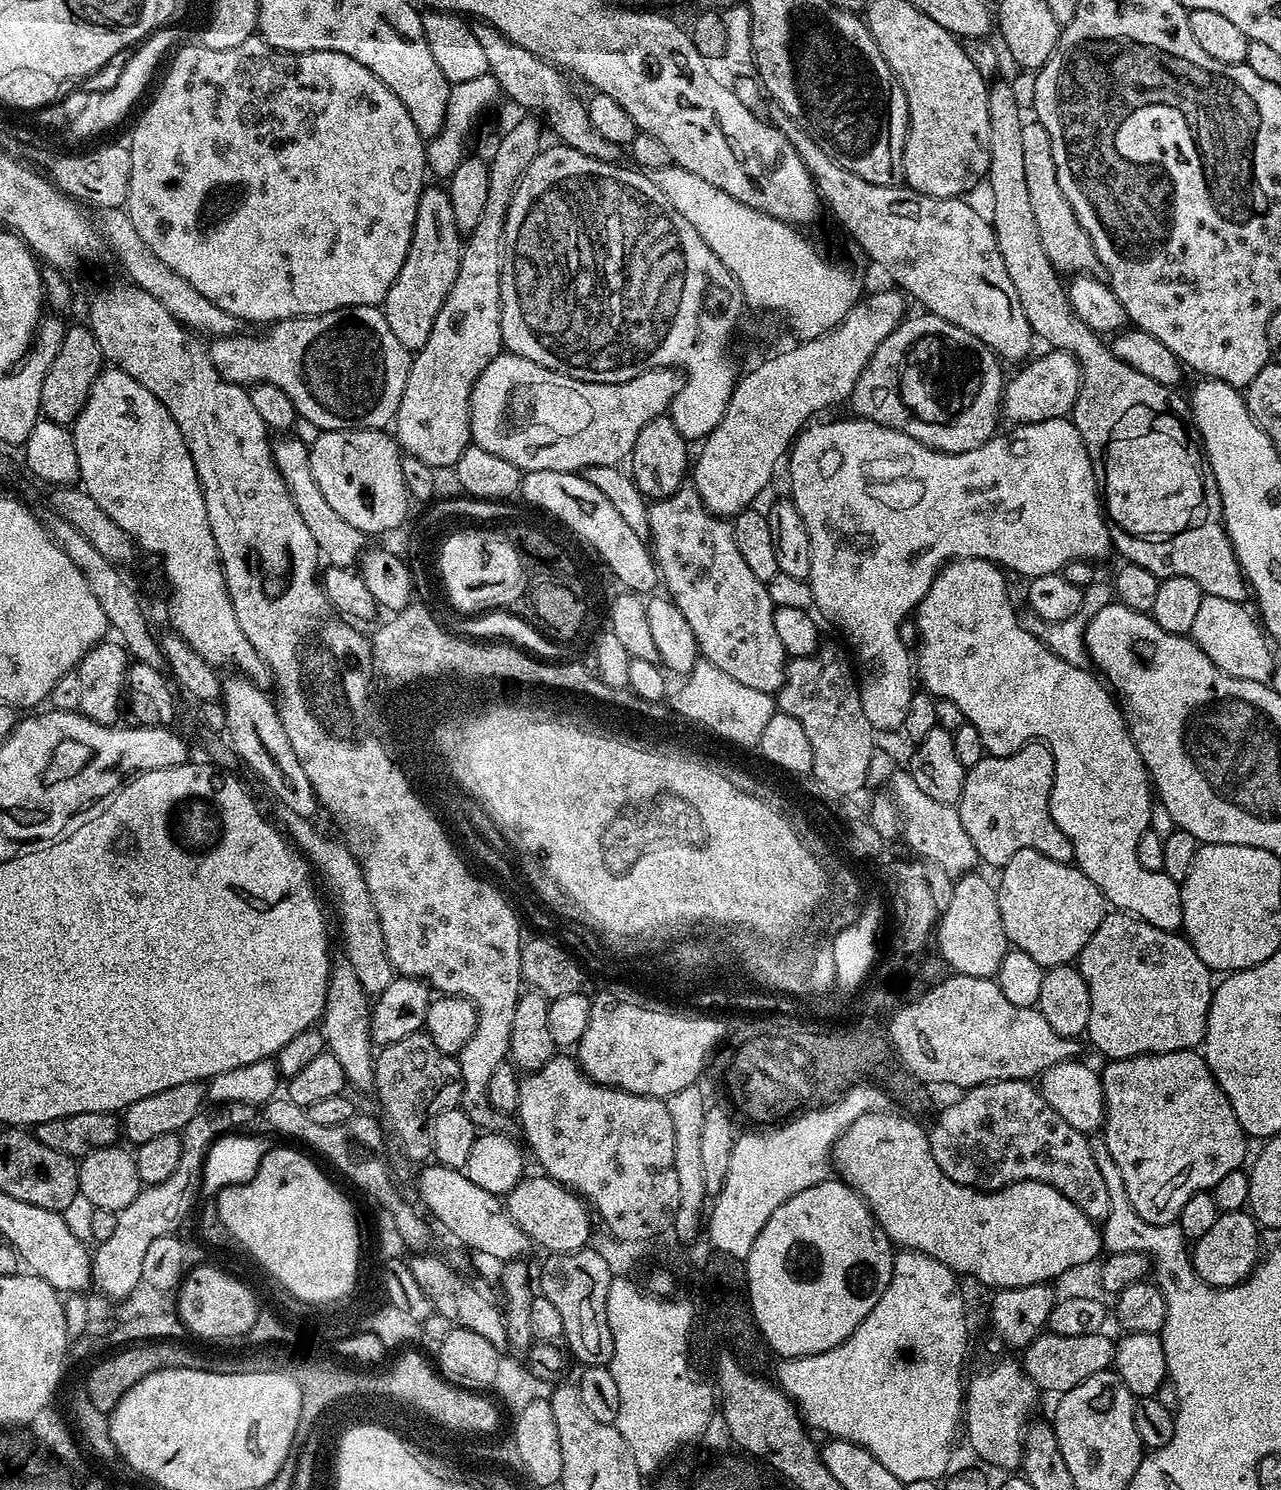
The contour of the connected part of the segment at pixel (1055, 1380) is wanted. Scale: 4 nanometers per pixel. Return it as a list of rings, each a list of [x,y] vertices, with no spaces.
[[[1095,1332],[1082,1334],[1082,1338],[1062,1338],[1051,1334],[1041,1334],[1028,1343],[1022,1352],[1022,1367],[1025,1374],[1036,1383],[1041,1393],[1069,1392],[1078,1382],[1086,1382],[1090,1374],[1107,1372],[1114,1364],[1114,1340],[1108,1334]]]

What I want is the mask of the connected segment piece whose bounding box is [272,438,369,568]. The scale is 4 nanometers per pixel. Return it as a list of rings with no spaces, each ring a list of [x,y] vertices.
[[[288,438],[275,441],[272,456],[276,459],[278,470],[294,498],[294,506],[298,506],[298,514],[302,514],[302,522],[306,522],[321,557],[331,567],[352,568],[369,547],[369,537],[362,530],[358,530],[358,526],[350,526],[350,522],[346,522],[346,518],[342,518],[334,510],[334,506],[326,502],[322,490],[318,490],[318,482],[314,482],[314,474],[310,470],[309,445],[295,438],[284,439]]]

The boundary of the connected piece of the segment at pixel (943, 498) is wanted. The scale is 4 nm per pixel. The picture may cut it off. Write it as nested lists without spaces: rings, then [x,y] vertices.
[[[851,418],[852,420],[828,420],[825,424],[813,423],[805,427],[796,437],[787,457],[788,484],[792,487],[790,499],[798,506],[798,514],[802,514],[802,522],[806,522],[806,534],[810,538],[810,574],[808,585],[812,588],[812,603],[821,617],[825,616],[840,632],[848,635],[852,648],[856,651],[855,663],[858,665],[858,683],[862,698],[862,711],[866,713],[870,726],[877,733],[899,733],[906,722],[906,710],[910,707],[910,698],[914,691],[914,660],[910,648],[903,644],[899,637],[899,627],[915,613],[916,608],[926,598],[934,578],[941,568],[950,560],[966,558],[982,558],[991,564],[1017,572],[1023,578],[1041,576],[1051,572],[1060,572],[1070,560],[1087,560],[1100,562],[1112,548],[1112,540],[1108,537],[1108,526],[1102,501],[1096,486],[1094,470],[1090,462],[1090,454],[1080,440],[1080,435],[1071,419],[1047,420],[1033,424],[1021,424],[1013,427],[1013,432],[997,434],[978,450],[965,452],[935,452],[922,442],[910,438],[910,434],[899,432],[896,428],[888,428],[878,422]]]

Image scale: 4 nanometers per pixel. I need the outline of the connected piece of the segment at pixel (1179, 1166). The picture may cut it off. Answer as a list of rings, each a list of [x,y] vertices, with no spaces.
[[[1196,1050],[1151,1052],[1149,1056],[1108,1060],[1105,1065],[1100,1072],[1104,1091],[1102,1135],[1114,1166],[1122,1173],[1128,1204],[1147,1224],[1175,1224],[1182,1206],[1194,1194],[1211,1190],[1226,1174],[1243,1165],[1240,1163],[1244,1160],[1246,1134],[1234,1114],[1234,1106],[1230,1106],[1210,1066]]]

